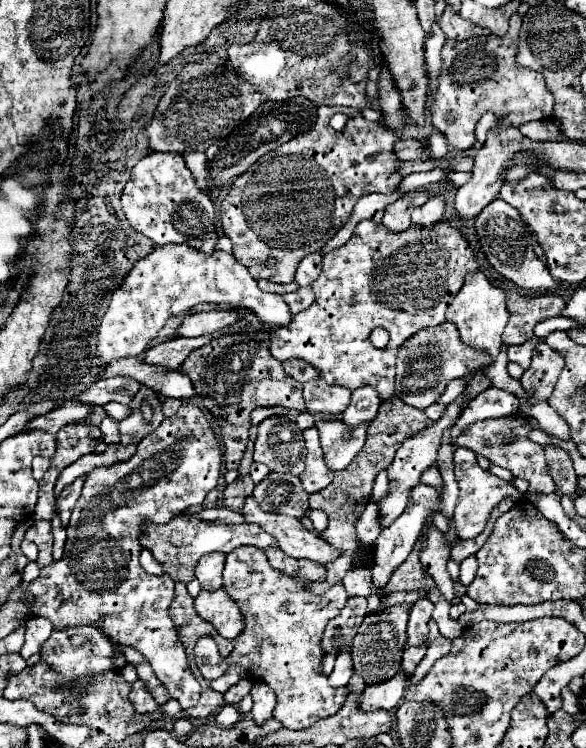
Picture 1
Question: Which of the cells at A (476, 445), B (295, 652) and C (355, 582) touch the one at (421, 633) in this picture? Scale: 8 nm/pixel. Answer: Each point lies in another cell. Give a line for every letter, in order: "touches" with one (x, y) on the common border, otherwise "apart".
A: apart
B: apart
C: apart

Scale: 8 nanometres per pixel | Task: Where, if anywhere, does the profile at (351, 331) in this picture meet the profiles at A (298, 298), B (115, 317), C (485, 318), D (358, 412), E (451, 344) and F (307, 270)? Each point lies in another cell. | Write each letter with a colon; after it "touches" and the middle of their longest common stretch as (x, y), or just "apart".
A: touches (310, 304)
B: touches (285, 325)
C: touches (457, 293)
D: touches (372, 387)
E: touches (403, 345)
F: touches (319, 272)

